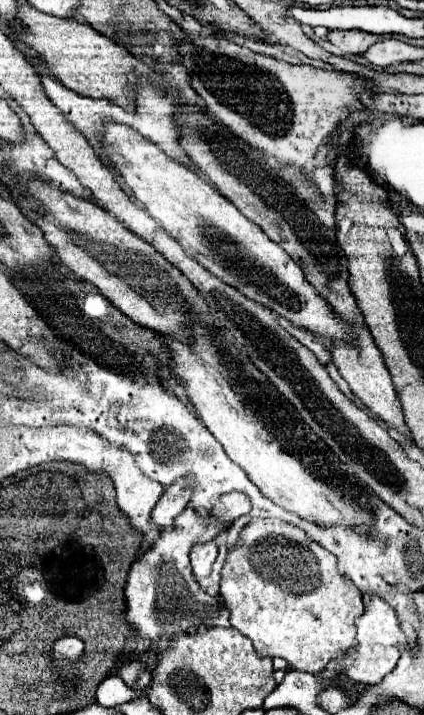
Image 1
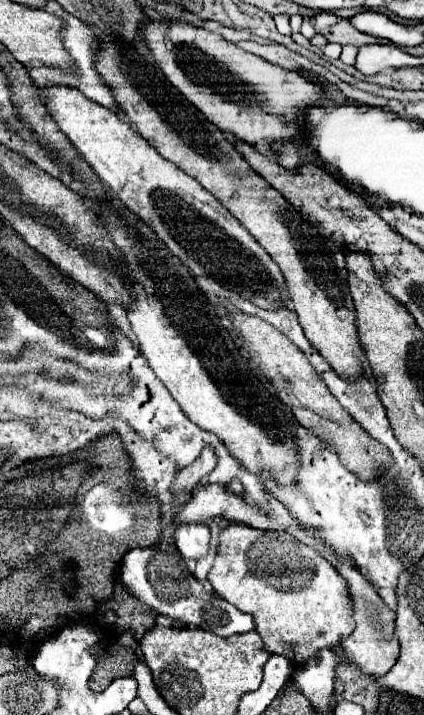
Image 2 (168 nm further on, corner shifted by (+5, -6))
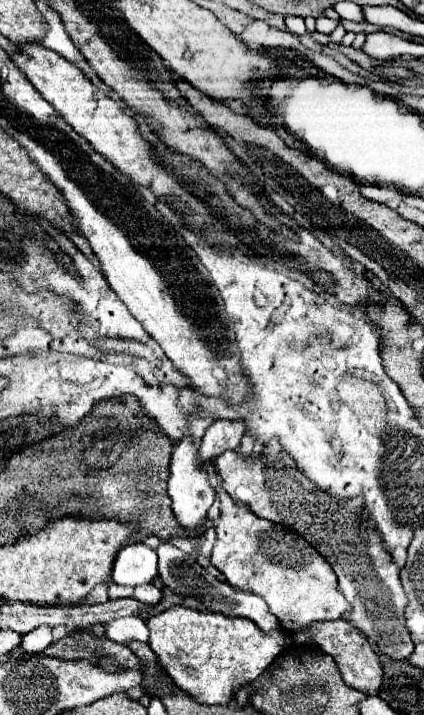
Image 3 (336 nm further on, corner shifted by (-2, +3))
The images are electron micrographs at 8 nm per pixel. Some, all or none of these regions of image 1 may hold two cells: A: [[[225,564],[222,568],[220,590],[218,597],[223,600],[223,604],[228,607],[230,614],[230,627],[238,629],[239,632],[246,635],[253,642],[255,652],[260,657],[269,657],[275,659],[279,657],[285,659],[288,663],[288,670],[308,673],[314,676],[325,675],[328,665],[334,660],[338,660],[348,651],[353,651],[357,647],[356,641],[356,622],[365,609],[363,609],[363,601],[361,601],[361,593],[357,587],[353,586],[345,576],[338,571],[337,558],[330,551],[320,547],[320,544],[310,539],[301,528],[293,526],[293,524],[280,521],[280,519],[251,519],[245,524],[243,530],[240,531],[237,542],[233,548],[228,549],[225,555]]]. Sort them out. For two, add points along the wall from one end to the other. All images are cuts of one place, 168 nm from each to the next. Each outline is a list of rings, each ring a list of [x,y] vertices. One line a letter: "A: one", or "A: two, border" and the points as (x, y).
A: one

